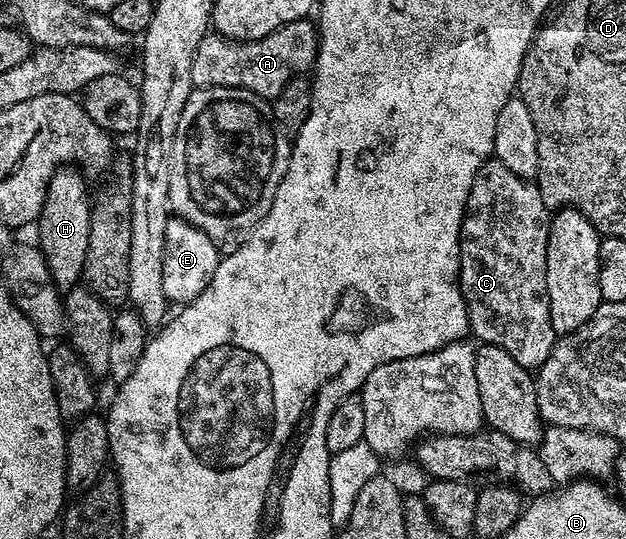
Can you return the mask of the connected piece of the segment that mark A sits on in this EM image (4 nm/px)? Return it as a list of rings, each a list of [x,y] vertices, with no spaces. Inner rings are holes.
[[[309,19],[288,22],[259,40],[225,40],[207,34],[192,54],[192,82],[195,88],[239,88],[263,98],[273,98],[295,76],[309,73],[318,57],[318,30]]]

